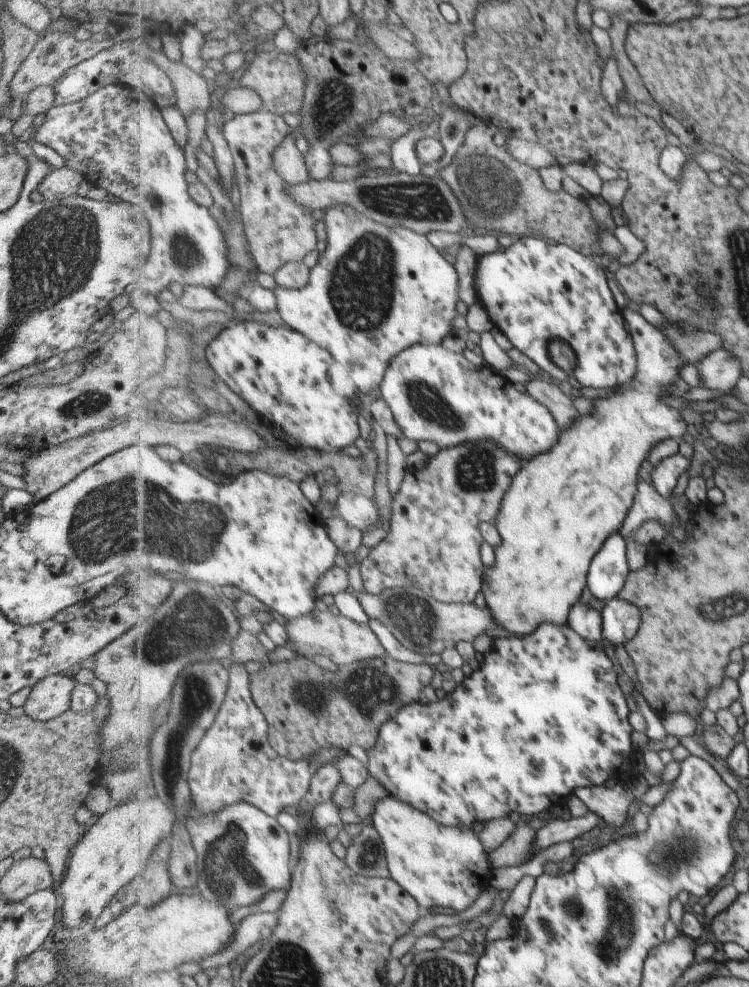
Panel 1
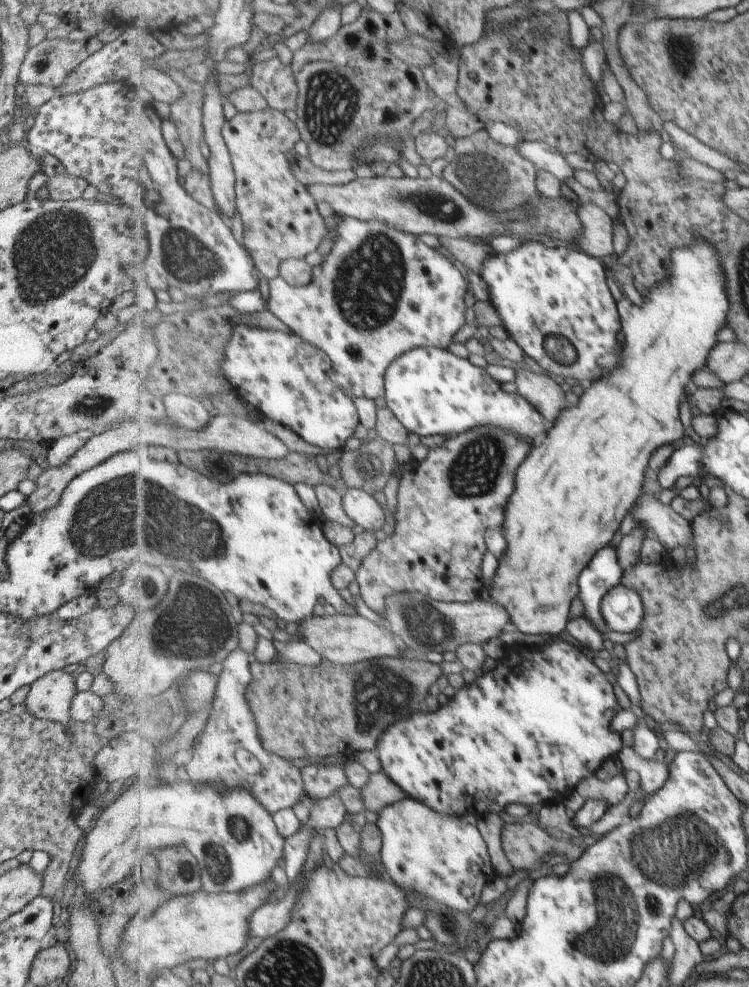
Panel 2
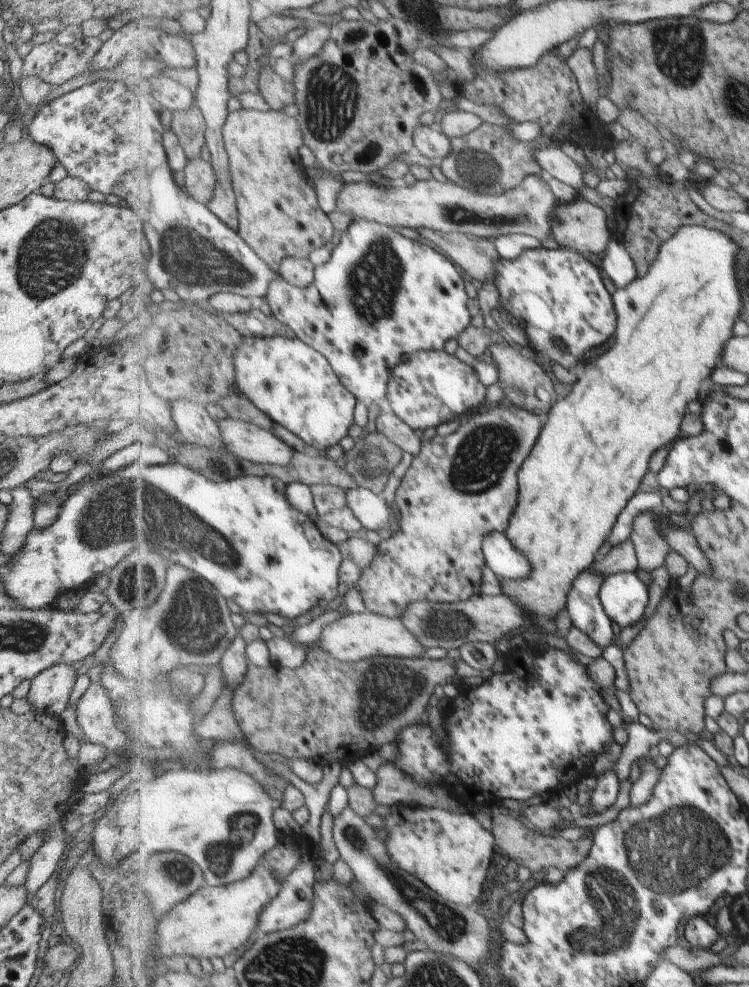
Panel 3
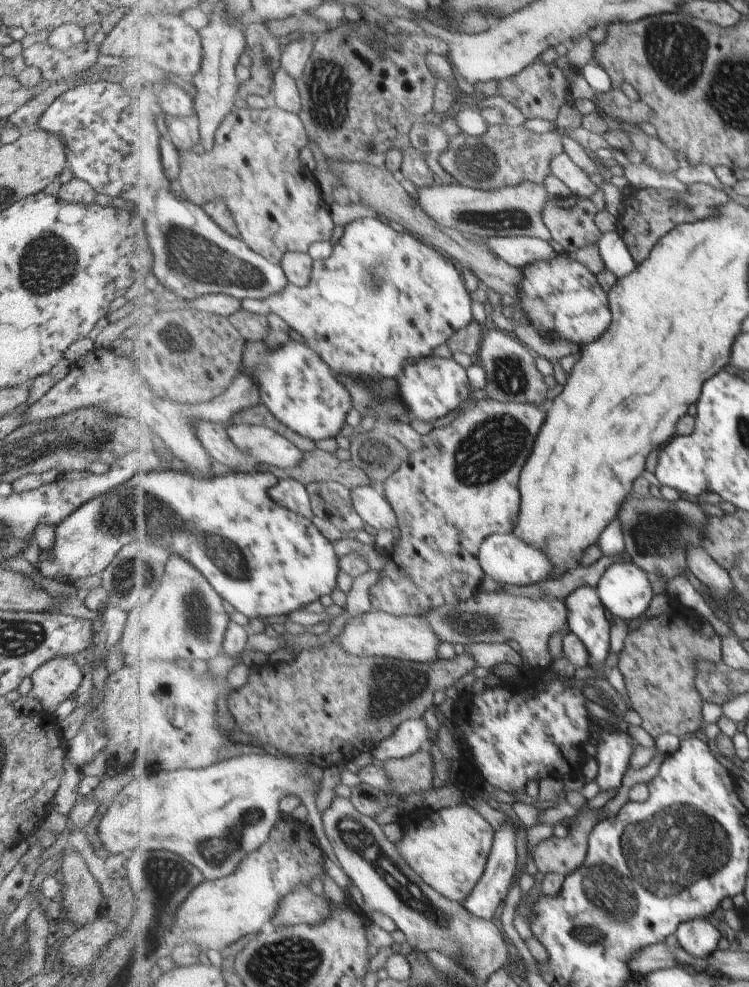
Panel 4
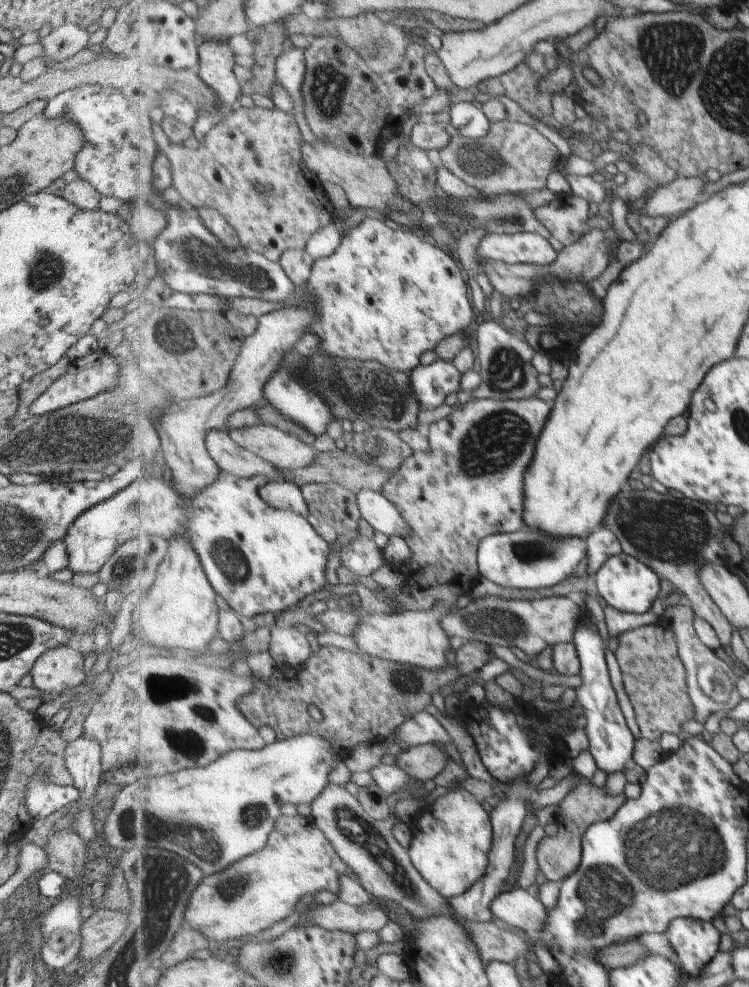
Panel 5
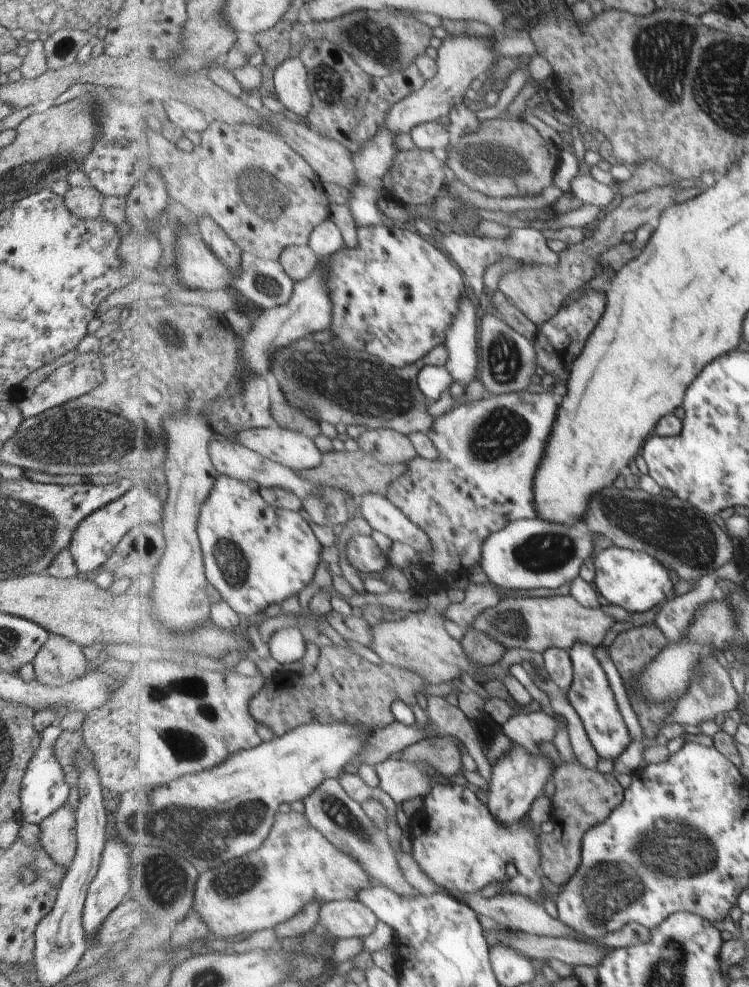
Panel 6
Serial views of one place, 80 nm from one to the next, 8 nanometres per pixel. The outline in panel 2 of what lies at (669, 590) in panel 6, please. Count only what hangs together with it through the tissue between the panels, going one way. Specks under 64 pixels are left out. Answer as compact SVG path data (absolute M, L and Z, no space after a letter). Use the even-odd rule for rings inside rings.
M624 584L608 594L603 602L603 613L607 628L616 632L640 632L646 624L647 611L641 594Z

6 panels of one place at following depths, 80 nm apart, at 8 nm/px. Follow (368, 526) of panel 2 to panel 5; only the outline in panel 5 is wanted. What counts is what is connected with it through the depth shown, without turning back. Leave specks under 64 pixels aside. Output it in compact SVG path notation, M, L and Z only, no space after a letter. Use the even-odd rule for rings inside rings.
M372 489L361 490L358 494L363 518L375 530L389 536L407 538L411 535L411 526L406 522L399 508L382 492Z

